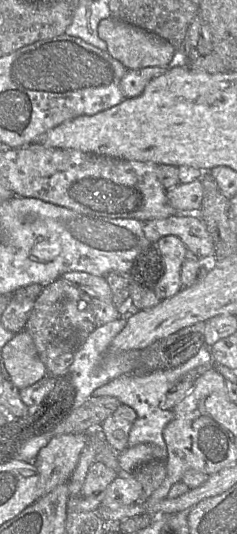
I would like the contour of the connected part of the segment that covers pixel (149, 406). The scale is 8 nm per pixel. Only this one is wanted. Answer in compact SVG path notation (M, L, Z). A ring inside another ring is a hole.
M204 343L195 356L176 368L154 371L148 374L124 374L95 389L92 396L112 396L117 398L120 403L133 408L136 411L137 418L129 433L128 446L141 443L155 445L162 451L161 460L166 462L167 446L163 437L163 430L173 420L174 411L173 409L162 410L160 403L165 399L168 391L190 371L211 362L213 362L211 347Z

